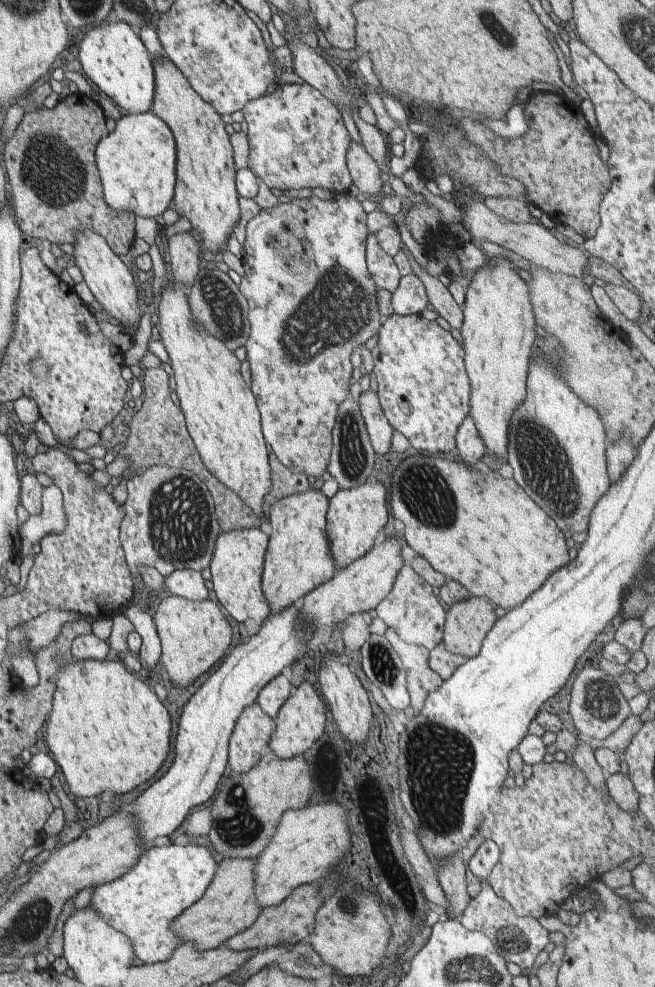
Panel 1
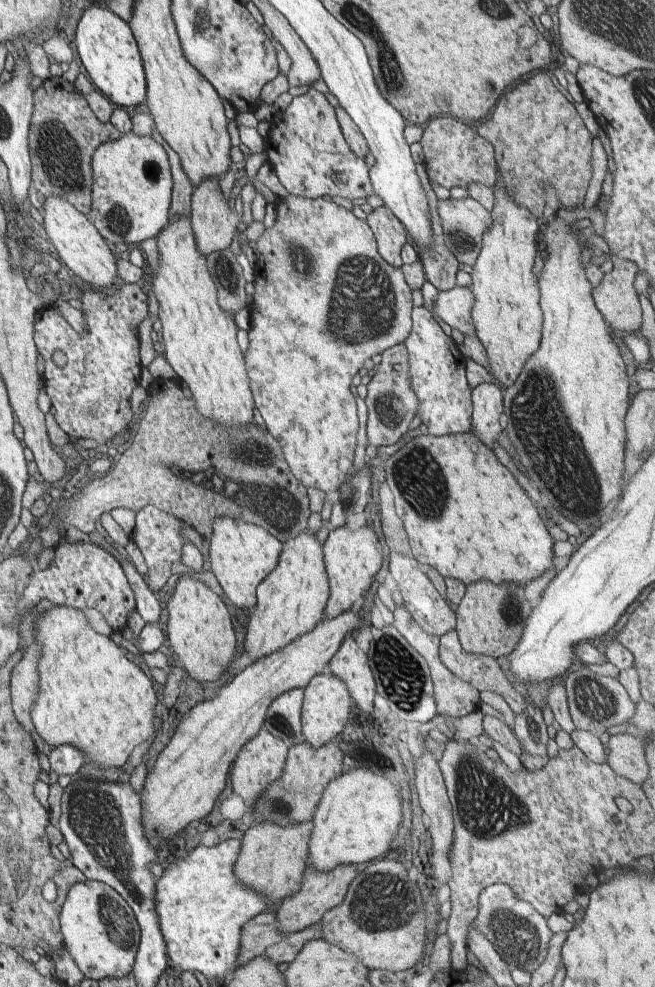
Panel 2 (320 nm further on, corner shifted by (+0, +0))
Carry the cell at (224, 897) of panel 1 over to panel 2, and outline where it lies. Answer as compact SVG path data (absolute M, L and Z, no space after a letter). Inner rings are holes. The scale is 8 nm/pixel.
M311 820L288 826L279 825L277 822L262 821L254 823L245 832L241 840L241 851L234 867L234 874L239 881L243 882L243 885L256 889L267 898L269 908L266 911L276 913L278 906L286 897L300 890L307 867L312 829Z

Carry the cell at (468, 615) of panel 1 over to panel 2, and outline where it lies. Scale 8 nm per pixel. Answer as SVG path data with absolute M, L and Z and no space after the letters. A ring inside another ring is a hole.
M482 579L466 586L465 595L456 608L457 623L454 629L466 652L495 659L508 657L519 643L531 610L522 586L516 583L497 585Z

